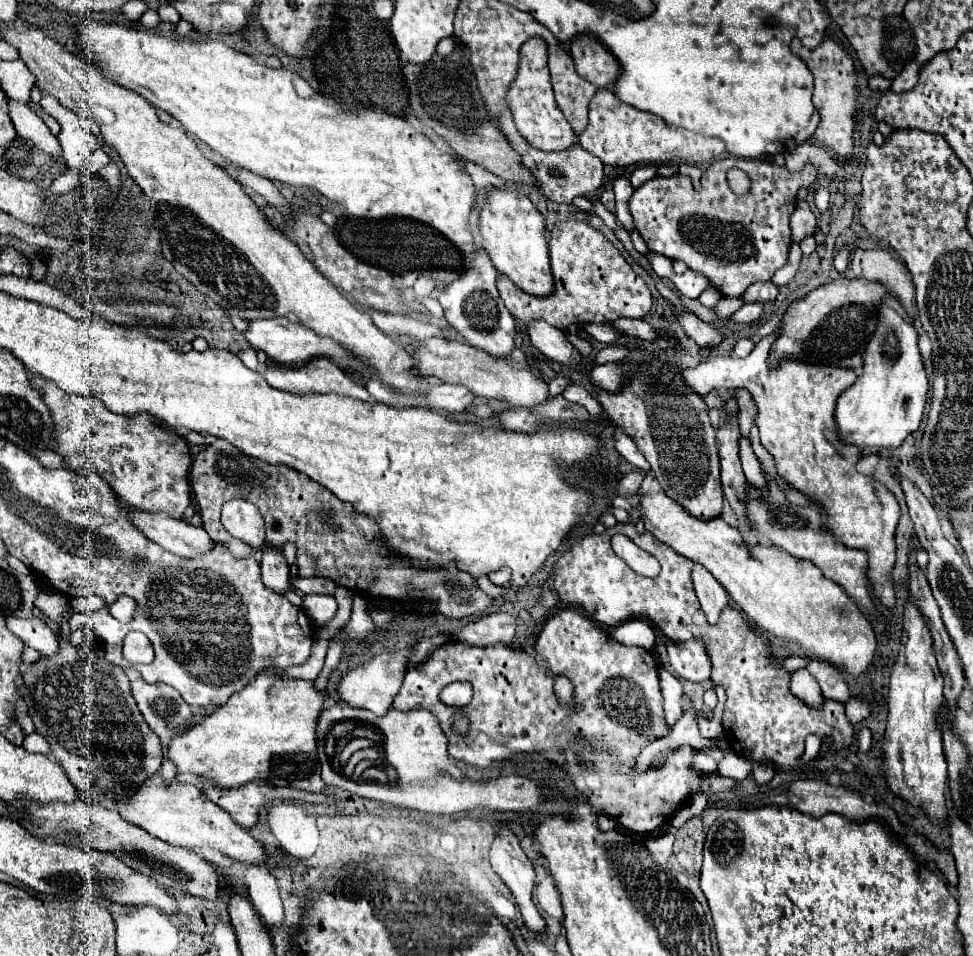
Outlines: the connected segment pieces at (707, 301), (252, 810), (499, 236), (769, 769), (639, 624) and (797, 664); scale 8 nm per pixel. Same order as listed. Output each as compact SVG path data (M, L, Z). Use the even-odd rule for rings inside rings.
M708 287L708 289L706 289L702 295L700 295L700 303L702 303L704 307L712 309L712 307L714 307L714 305L720 301L720 297L722 297L722 295L720 295L720 293L718 293L714 287Z
M200 779L198 783L204 789L206 797L216 805L220 805L224 811L228 811L240 827L252 829L258 823L264 795L260 795L260 789L256 783L248 783L234 789L222 789L206 779Z
M492 189L480 211L480 233L482 247L500 275L506 275L518 289L534 297L552 295L554 277L550 269L546 223L526 195L510 189Z
M754 763L754 769L752 769L752 777L756 783L768 783L772 777L774 777L774 767L768 765L768 763Z
M628 619L620 625L616 625L612 631L612 637L616 641L620 641L622 645L636 645L636 647L644 647L644 649L650 649L656 639L652 627L642 619Z
M791 656L781 660L781 666L788 672L792 673L800 668L805 668L810 658L808 656Z

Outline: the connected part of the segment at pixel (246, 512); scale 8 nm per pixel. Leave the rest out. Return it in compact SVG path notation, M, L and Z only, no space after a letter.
M242 499L226 501L220 521L232 537L250 543L252 547L260 547L264 543L264 519L256 505Z

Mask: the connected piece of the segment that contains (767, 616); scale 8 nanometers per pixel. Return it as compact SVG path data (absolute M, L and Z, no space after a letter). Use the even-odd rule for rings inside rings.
M664 491L656 495L644 495L640 499L640 505L642 505L644 527L662 543L670 545L676 553L696 563L702 563L760 629L764 629L776 639L782 639L784 643L804 649L806 655L816 657L850 677L864 677L868 673L868 669L874 663L874 653L878 647L874 629L866 619L866 615L858 609L854 599L848 597L844 589L840 589L840 585L828 581L828 577L824 577L824 573L820 573L820 569L816 569L812 561L800 561L798 557L792 557L774 545L756 545L750 551L744 545L742 535L734 527L730 527L722 517L710 521L698 521L692 515L688 515L676 501L672 501Z

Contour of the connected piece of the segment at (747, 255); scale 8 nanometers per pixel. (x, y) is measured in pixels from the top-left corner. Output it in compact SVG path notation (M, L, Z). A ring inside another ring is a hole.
M724 157L712 163L702 175L702 191L694 191L690 177L674 175L674 177L654 177L646 181L640 189L630 197L630 213L634 217L634 227L646 241L650 251L662 253L670 259L684 261L694 273L704 275L722 295L726 297L742 297L744 291L756 281L770 281L774 271L786 265L788 249L790 249L790 215L796 207L796 193L800 187L808 187L816 181L816 171L812 167L802 169L800 173L790 173L786 167L778 167L772 163ZM738 167L746 171L752 179L752 189L748 195L734 195L726 183L726 171Z

